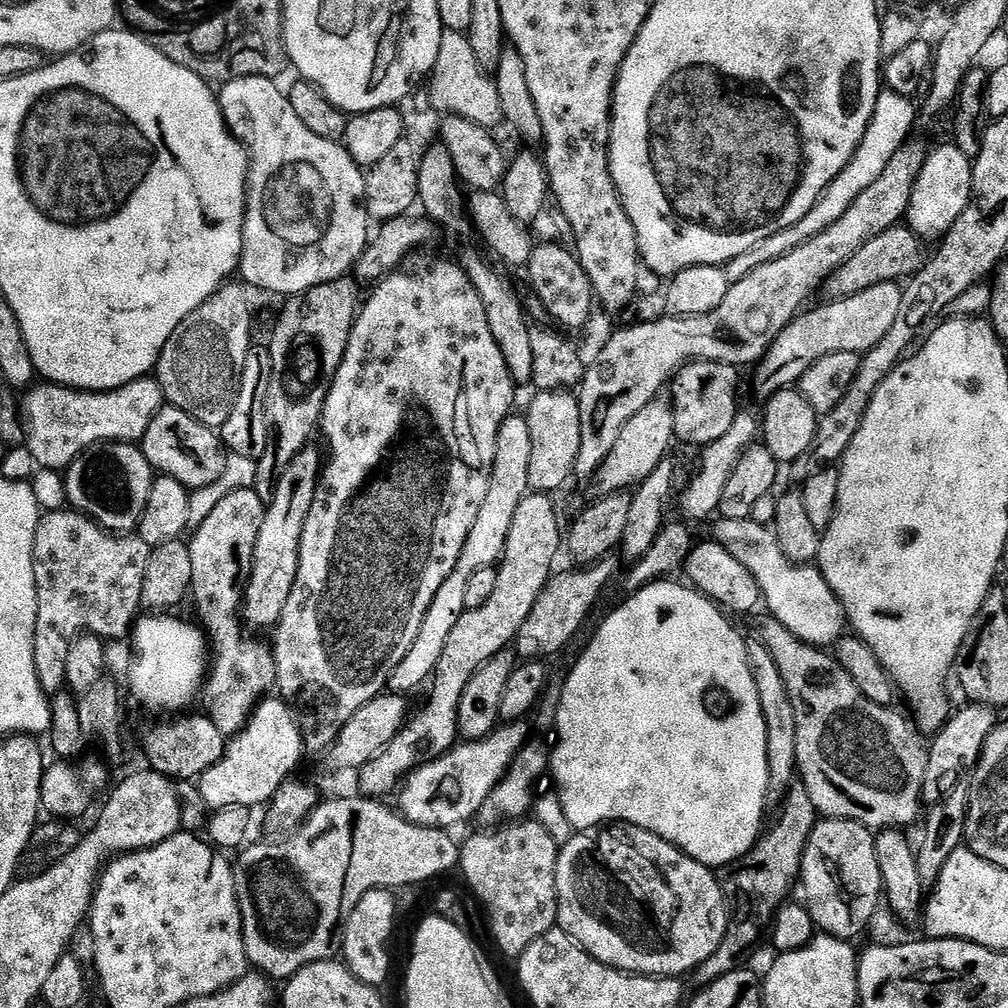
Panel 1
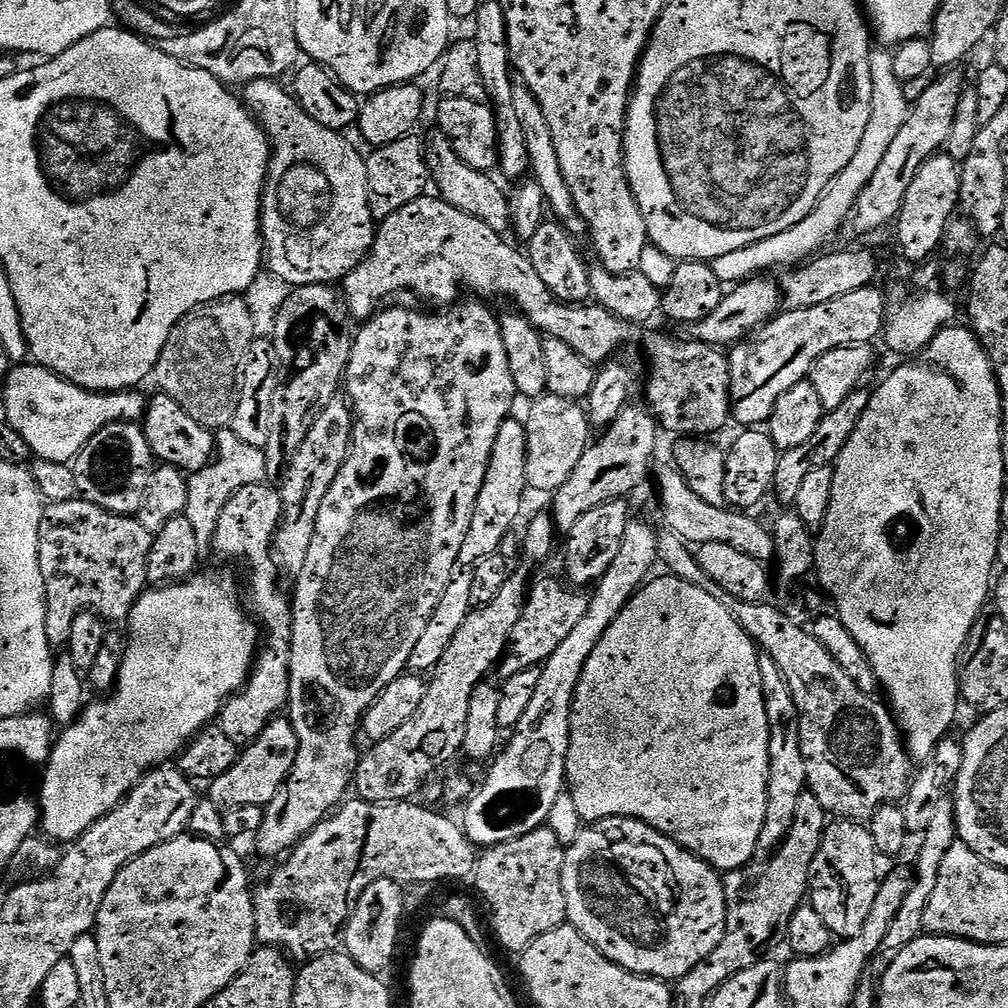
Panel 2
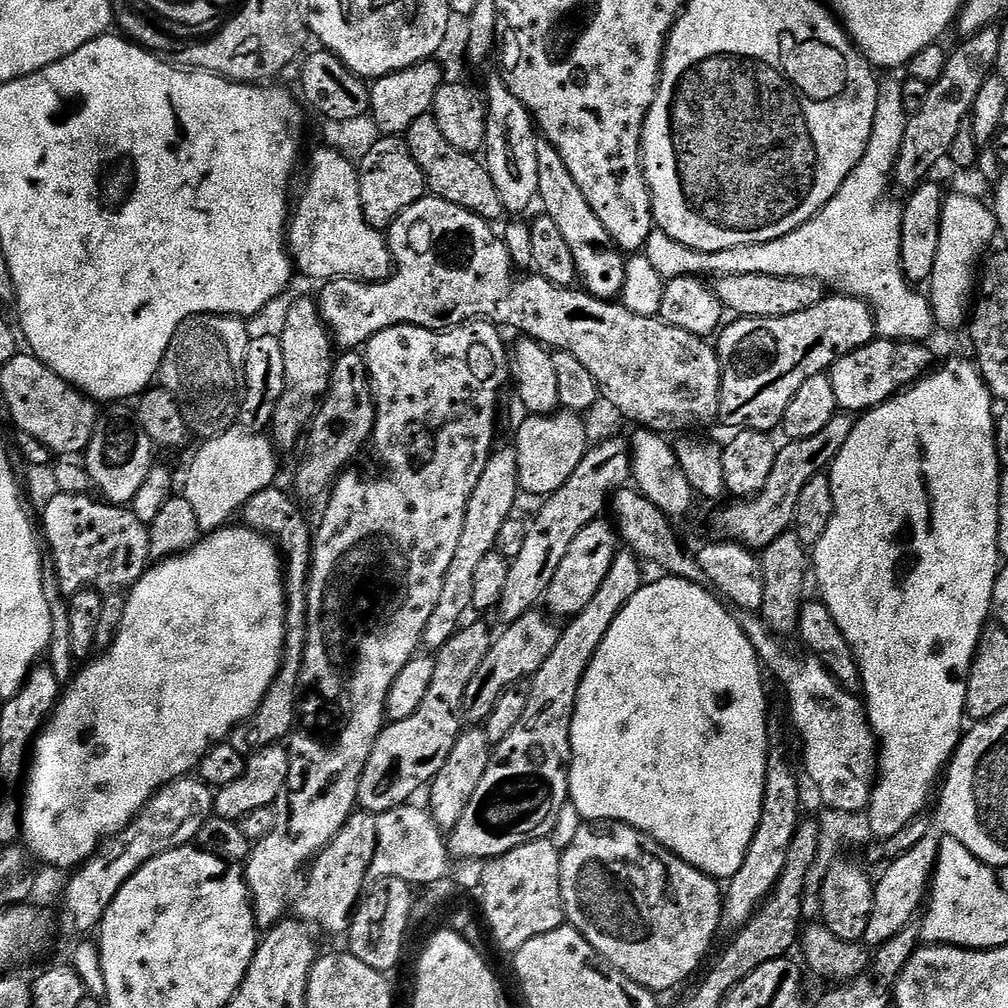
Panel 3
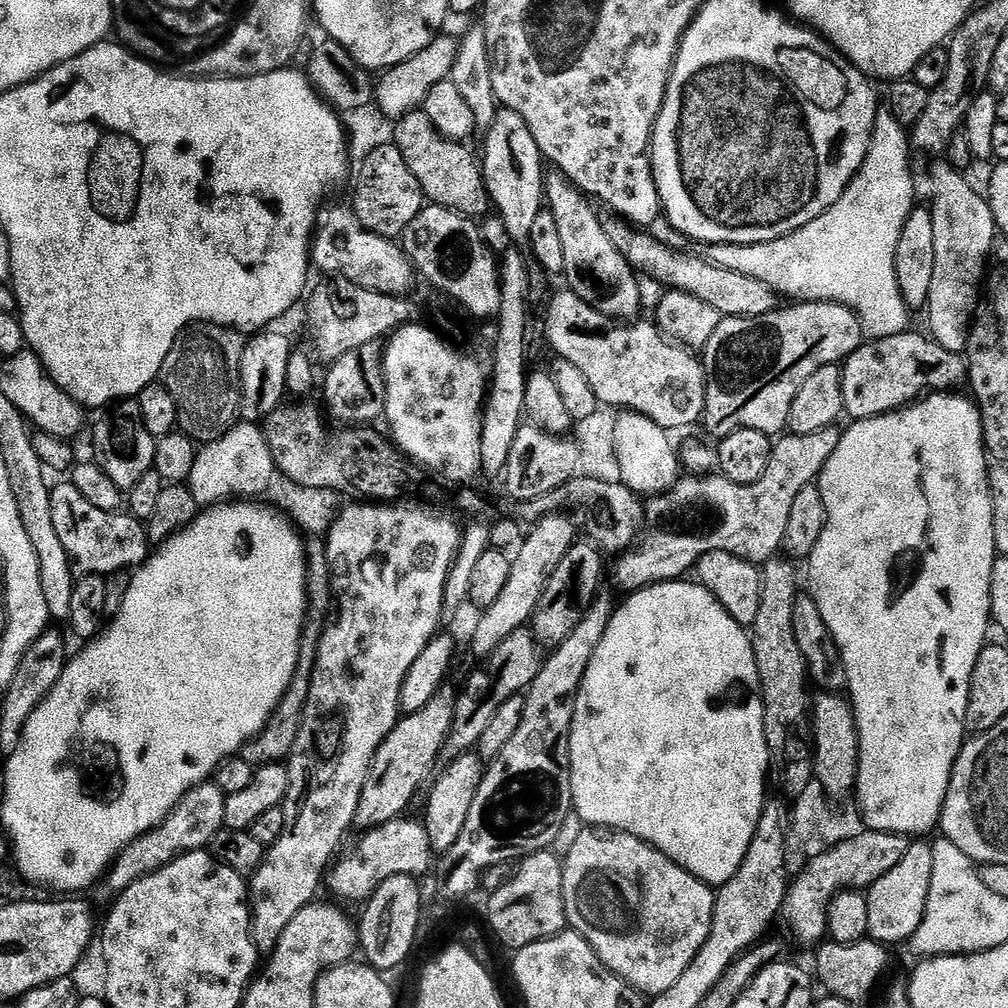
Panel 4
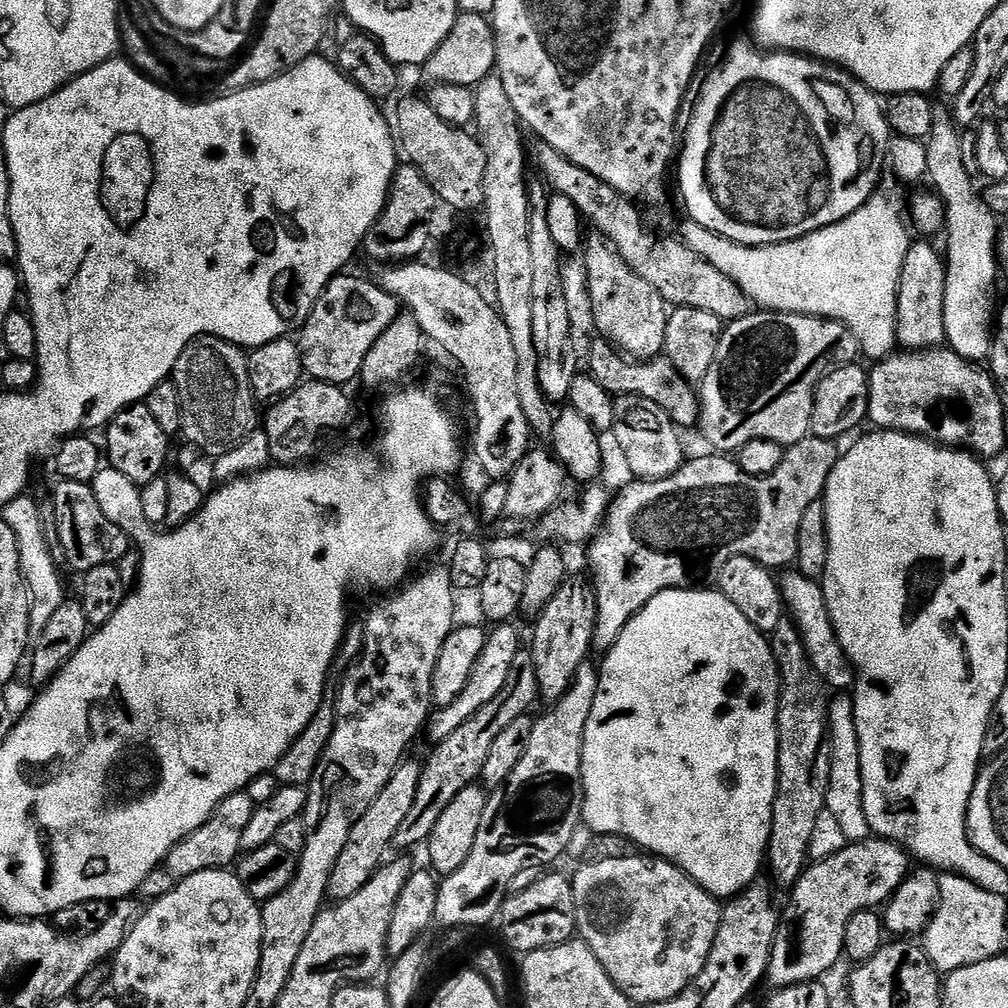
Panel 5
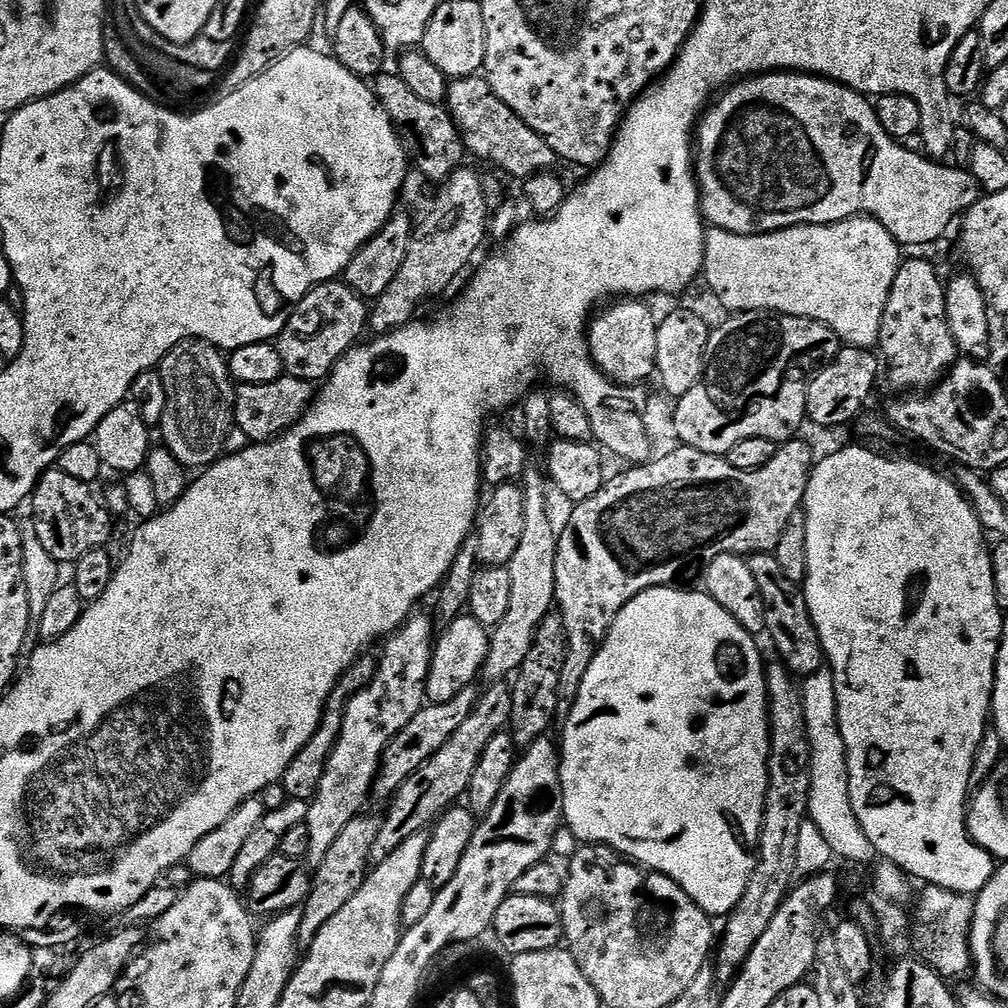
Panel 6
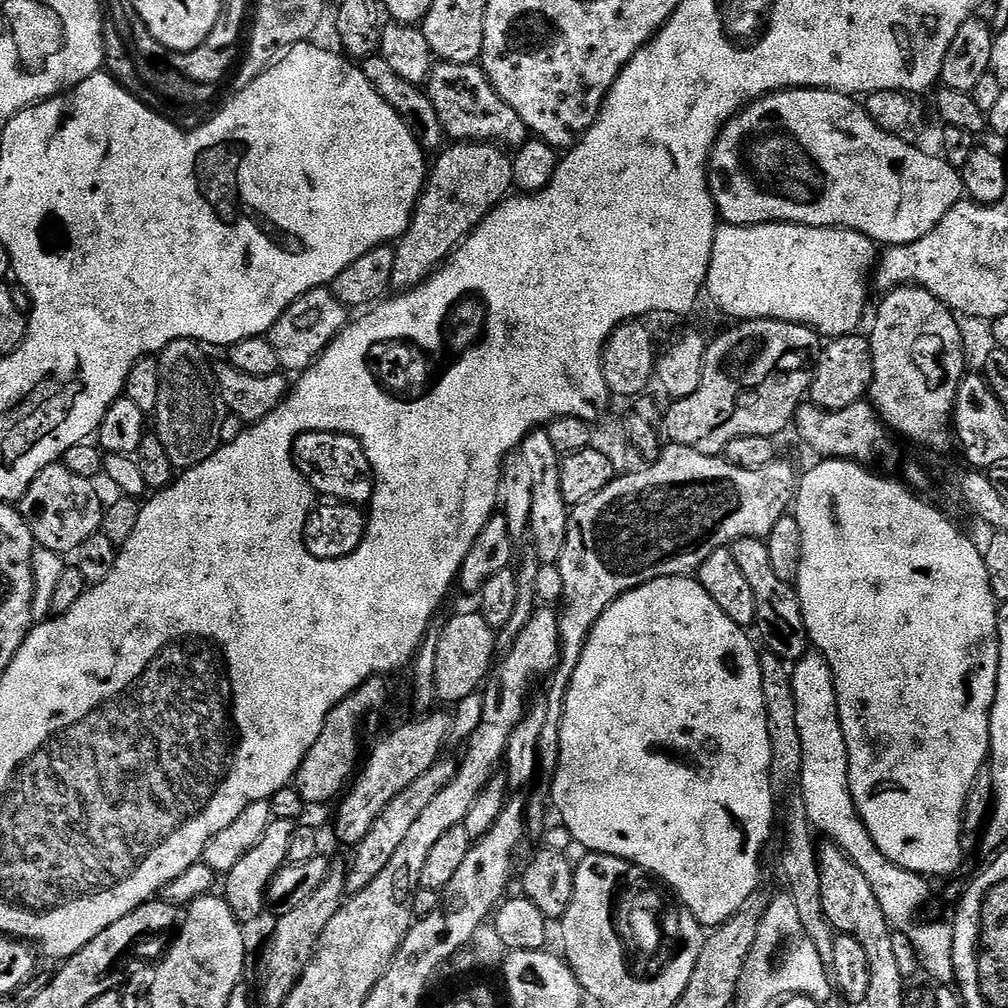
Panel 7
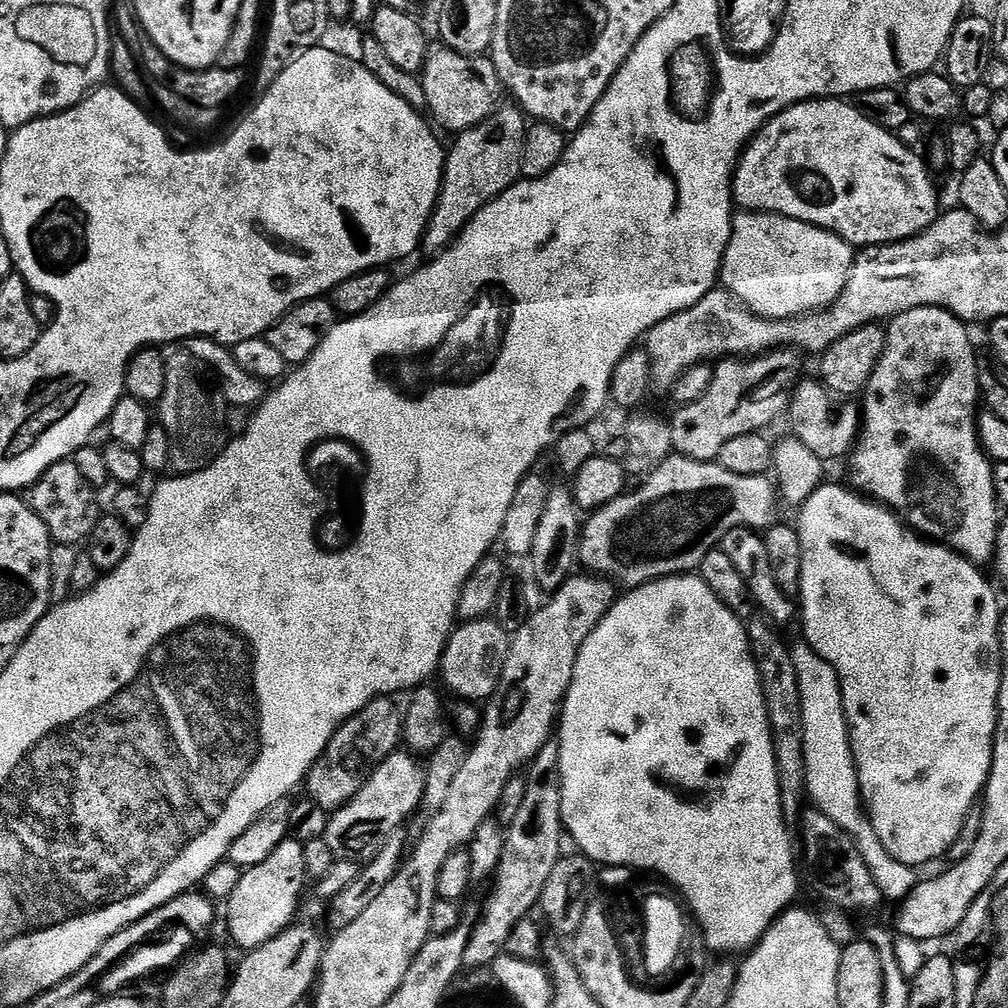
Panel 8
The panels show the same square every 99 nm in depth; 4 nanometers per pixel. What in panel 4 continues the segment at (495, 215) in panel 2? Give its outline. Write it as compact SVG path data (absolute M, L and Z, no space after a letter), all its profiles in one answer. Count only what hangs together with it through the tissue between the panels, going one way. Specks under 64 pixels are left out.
M423 110L407 112L395 121L394 143L401 151L406 166L418 180L425 201L431 202L438 208L449 208L460 216L481 218L490 212L488 191L485 188L482 164L479 159L472 157L467 143L446 138L426 118Z

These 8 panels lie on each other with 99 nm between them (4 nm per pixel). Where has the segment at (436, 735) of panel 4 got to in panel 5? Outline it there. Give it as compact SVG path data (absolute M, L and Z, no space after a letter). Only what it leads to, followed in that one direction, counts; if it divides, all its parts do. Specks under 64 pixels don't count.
M406 760L397 763L392 769L391 778L384 783L383 790L374 798L374 802L368 804L368 809L352 823L352 829L328 875L326 892L329 897L333 896L333 901L345 900L358 894L358 890L362 890L362 886L376 873L385 859L384 851L388 848L388 842L395 839L396 828L402 826L402 822L408 817L408 811L412 809L421 765L415 764L412 760Z

